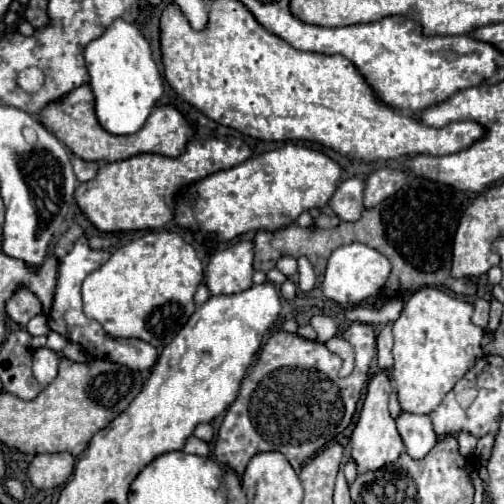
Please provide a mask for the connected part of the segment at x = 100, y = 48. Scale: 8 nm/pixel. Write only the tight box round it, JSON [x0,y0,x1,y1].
[85,19,165,135]

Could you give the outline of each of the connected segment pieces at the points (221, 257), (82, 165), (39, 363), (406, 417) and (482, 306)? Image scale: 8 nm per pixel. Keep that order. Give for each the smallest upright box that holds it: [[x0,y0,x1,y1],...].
[[205,239,253,295],[71,155,99,181],[33,347,59,387],[397,409,435,459],[473,299,489,329]]

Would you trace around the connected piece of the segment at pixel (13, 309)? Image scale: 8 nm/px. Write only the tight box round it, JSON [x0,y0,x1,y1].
[5,287,43,325]

